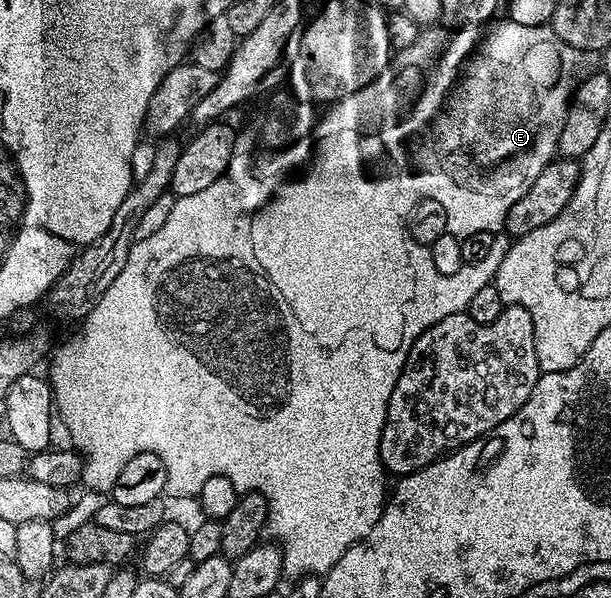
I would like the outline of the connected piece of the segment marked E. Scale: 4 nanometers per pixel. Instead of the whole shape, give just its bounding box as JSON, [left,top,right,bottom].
[48,18,595,577]

